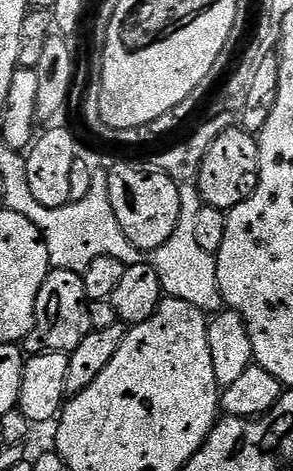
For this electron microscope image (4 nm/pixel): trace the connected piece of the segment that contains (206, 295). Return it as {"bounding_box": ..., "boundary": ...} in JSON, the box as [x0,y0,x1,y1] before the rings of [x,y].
{"bounding_box":[151,182,223,314],"boundary":[[[185,182],[180,185],[181,217],[173,237],[163,246],[159,246],[151,254],[151,263],[155,274],[159,274],[161,291],[166,297],[191,302],[199,311],[206,314],[216,314],[222,311],[223,301],[219,290],[219,274],[217,273],[217,258],[207,254],[199,246],[199,210],[203,207],[197,185]]]}

